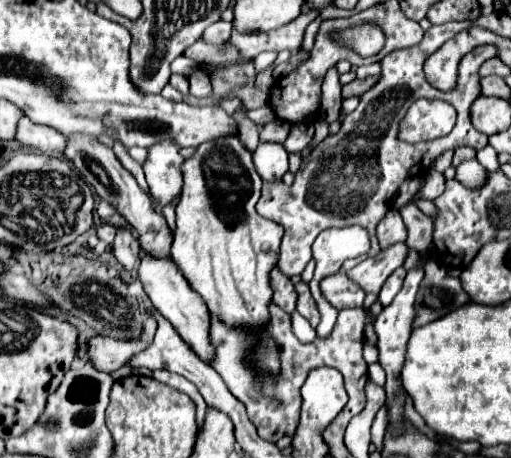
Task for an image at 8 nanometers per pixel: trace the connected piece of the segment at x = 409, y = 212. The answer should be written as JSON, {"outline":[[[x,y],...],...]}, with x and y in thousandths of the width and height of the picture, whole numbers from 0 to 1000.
{"outline":[[[822,384],[822,415],[814,419],[814,428],[795,450],[783,454],[787,480],[791,480],[795,498],[798,498],[798,524],[795,524],[795,533],[806,537],[810,546],[838,546],[845,537],[845,511],[849,511],[849,485],[845,485],[845,476],[838,476],[814,450],[814,441],[826,437],[822,419],[826,419],[830,402],[834,402],[834,389]]]}

